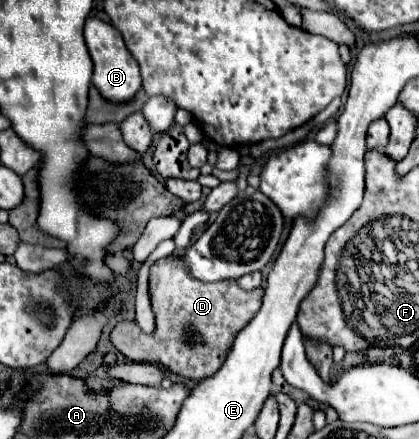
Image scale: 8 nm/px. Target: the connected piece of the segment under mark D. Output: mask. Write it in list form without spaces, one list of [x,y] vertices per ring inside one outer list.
[[[169,255],[155,262],[150,268],[148,279],[149,296],[151,296],[151,308],[155,314],[157,328],[153,334],[145,334],[135,322],[119,322],[111,332],[113,346],[129,360],[133,362],[149,362],[157,364],[161,368],[167,368],[169,372],[191,378],[191,380],[203,380],[211,376],[219,366],[223,364],[225,356],[229,354],[233,340],[237,332],[257,314],[263,300],[263,288],[255,290],[243,290],[237,286],[235,280],[221,280],[221,282],[199,282],[187,276],[187,267],[181,257]]]

